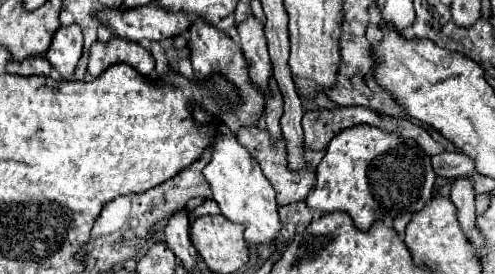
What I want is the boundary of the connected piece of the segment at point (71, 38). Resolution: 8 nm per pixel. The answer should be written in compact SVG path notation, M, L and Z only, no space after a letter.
M78 24L62 26L54 34L54 40L46 52L48 62L60 74L62 78L70 80L74 74L74 68L82 56L82 30Z

